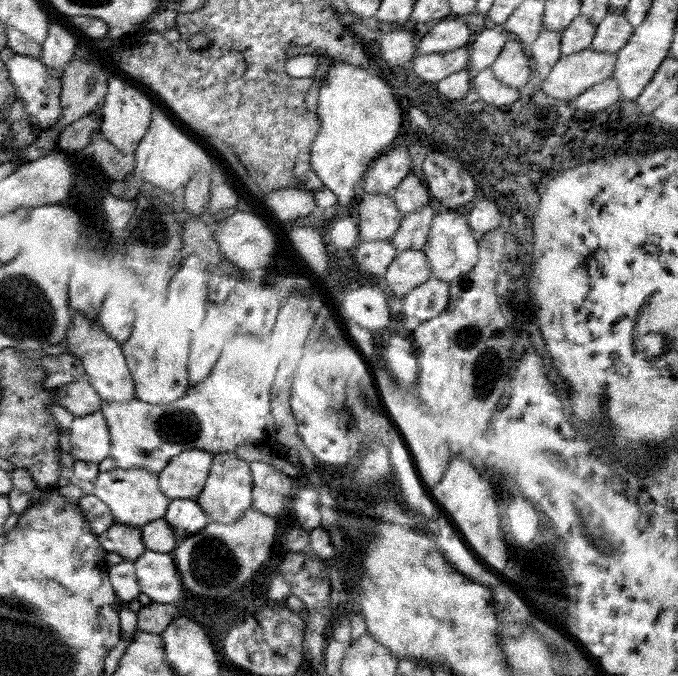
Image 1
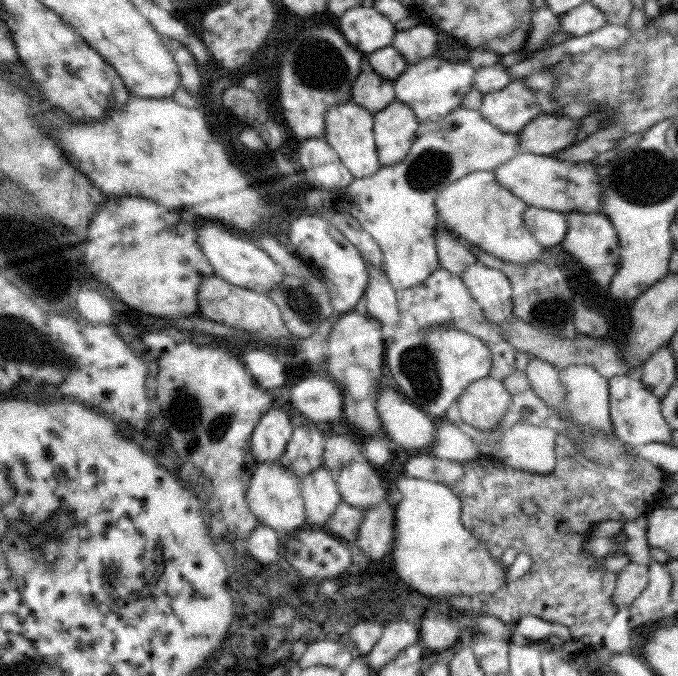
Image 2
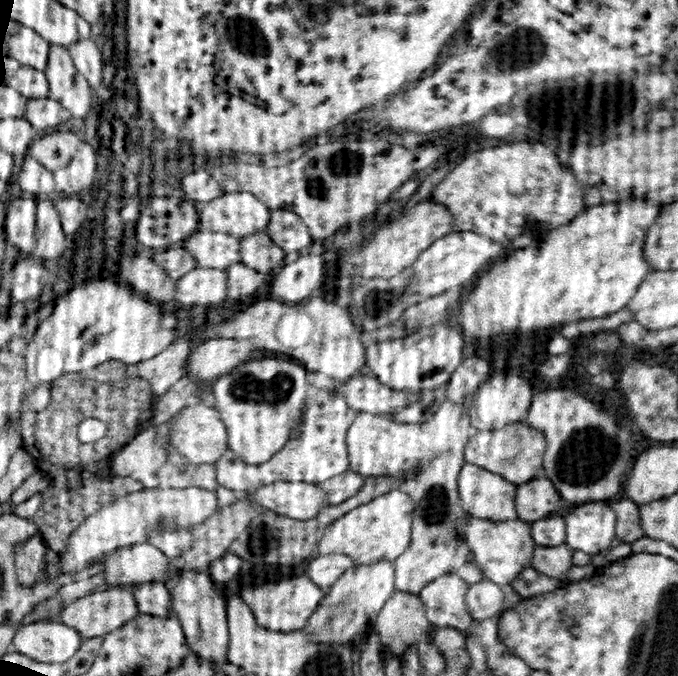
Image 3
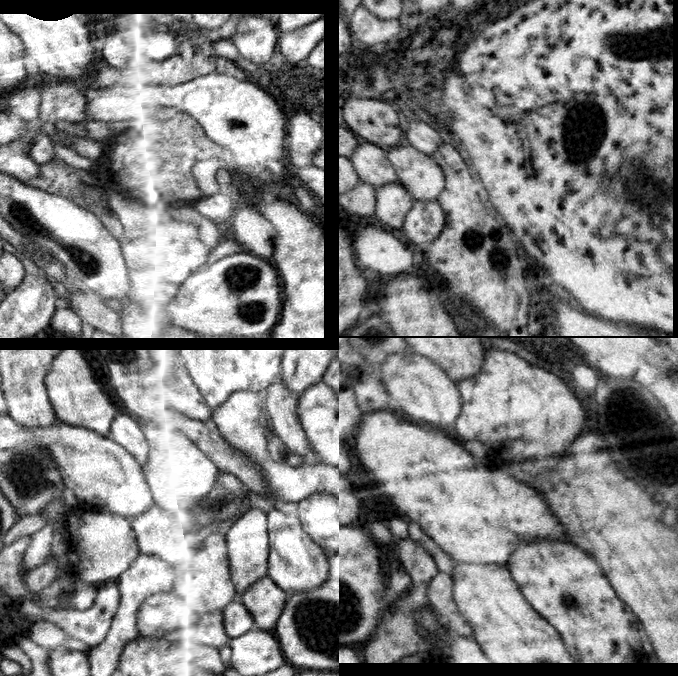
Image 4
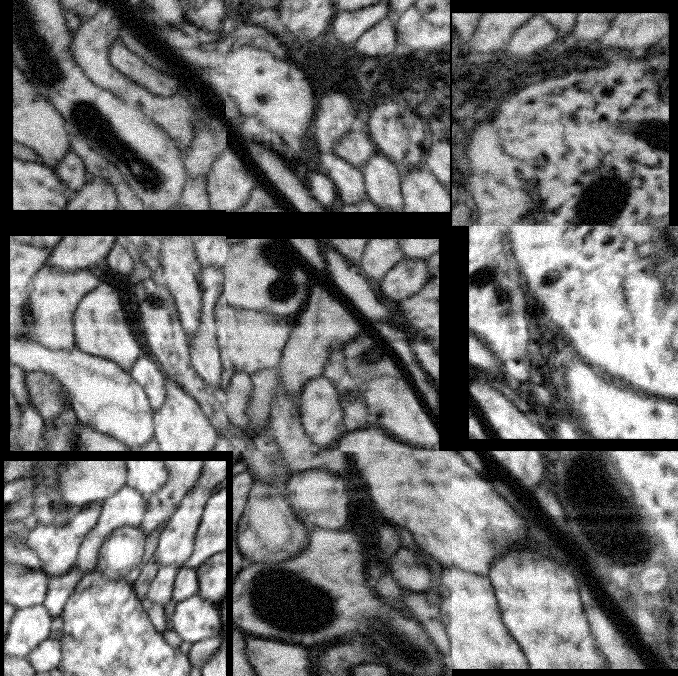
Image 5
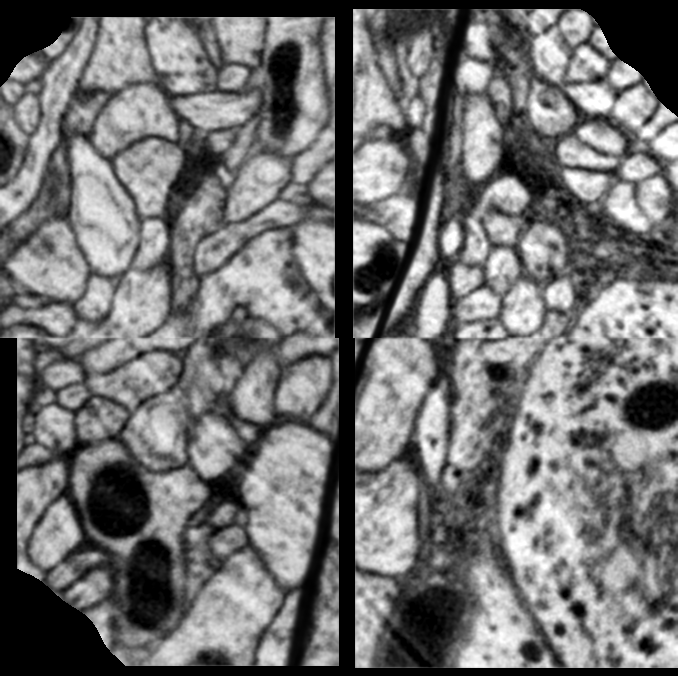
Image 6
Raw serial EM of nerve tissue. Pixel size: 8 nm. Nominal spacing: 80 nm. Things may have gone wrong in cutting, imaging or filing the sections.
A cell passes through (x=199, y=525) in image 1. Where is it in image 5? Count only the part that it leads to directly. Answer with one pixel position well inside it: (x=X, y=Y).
(x=217, y=575)

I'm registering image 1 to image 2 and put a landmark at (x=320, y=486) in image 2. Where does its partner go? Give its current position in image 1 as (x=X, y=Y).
(x=413, y=229)

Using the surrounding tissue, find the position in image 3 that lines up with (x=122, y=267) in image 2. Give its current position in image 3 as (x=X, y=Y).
(x=523, y=169)

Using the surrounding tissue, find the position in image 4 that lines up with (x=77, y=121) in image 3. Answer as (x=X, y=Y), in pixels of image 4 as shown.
(x=413, y=10)

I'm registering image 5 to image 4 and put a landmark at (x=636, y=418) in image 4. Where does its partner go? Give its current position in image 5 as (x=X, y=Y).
(x=595, y=494)

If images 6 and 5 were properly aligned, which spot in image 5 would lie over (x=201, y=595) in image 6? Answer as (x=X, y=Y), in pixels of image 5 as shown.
(x=445, y=629)

